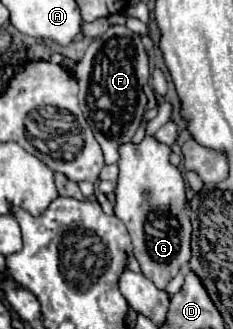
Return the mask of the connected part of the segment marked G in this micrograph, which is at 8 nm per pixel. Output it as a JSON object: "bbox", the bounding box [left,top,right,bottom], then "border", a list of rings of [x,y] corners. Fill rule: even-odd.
{"bbox":[116,136,192,290],"border":[[[146,136],[140,144],[120,146],[120,176],[116,186],[116,216],[126,224],[132,238],[132,254],[140,262],[142,274],[164,290],[190,258],[192,223],[186,214],[186,186],[176,166],[168,162],[170,148]],[[164,214],[164,216],[156,216]]]}

